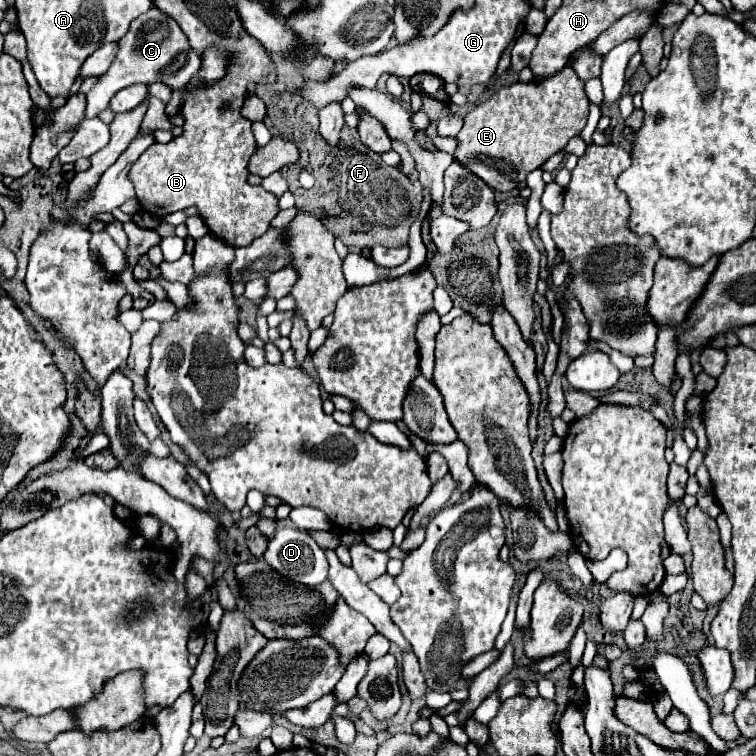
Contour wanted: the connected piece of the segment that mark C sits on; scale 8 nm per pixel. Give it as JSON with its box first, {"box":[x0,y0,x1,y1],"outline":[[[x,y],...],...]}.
{"box":[85,6,199,118],"outline":[[[153,6],[131,22],[129,32],[119,40],[119,50],[115,54],[113,64],[103,76],[99,76],[99,82],[87,92],[85,118],[95,118],[101,110],[109,108],[109,100],[119,90],[131,84],[149,86],[155,82],[163,82],[177,90],[179,86],[183,86],[183,82],[187,82],[187,78],[191,78],[191,74],[195,74],[195,70],[199,70],[199,62],[199,54],[189,46],[187,36],[177,26],[177,22]]]}

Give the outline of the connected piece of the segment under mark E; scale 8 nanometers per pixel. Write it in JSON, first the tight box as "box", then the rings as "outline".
{"box":[453,66,589,192],"outline":[[[569,66],[551,78],[515,82],[497,90],[465,116],[453,158],[491,186],[491,190],[511,192],[525,182],[529,172],[541,168],[549,156],[563,150],[573,136],[581,134],[587,114],[589,100],[583,90],[583,80]]]}

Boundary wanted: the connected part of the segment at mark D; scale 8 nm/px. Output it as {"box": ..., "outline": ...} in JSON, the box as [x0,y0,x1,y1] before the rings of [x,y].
{"box":[263,526,328,586],"outline":[[[289,526],[279,528],[275,532],[275,536],[269,540],[269,548],[263,554],[263,560],[269,566],[273,566],[281,576],[285,576],[287,580],[293,580],[297,584],[319,586],[327,579],[328,562],[324,550],[315,544],[315,540],[307,532],[297,530],[297,528],[289,528]]]}

